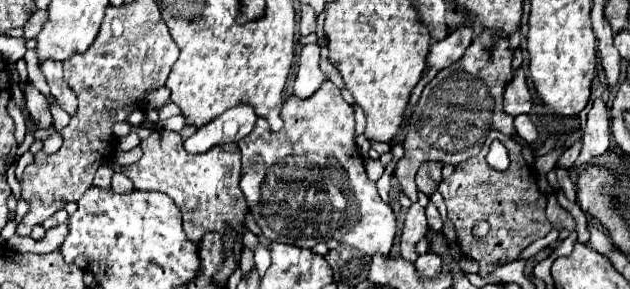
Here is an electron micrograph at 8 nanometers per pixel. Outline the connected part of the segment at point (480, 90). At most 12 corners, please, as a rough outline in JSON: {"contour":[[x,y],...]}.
{"contour":[[483,29],[409,117],[393,175],[417,201],[423,161],[459,165],[503,111],[509,37]]}

